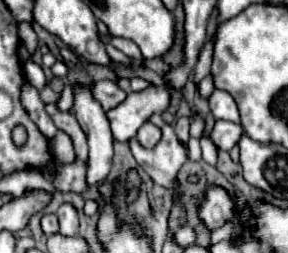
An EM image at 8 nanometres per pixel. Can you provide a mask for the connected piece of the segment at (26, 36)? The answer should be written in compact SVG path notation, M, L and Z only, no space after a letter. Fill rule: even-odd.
M22 22L20 24L20 38L22 38L28 54L32 56L36 52L36 46L38 46L38 36L36 36L36 32L34 32L30 22Z

